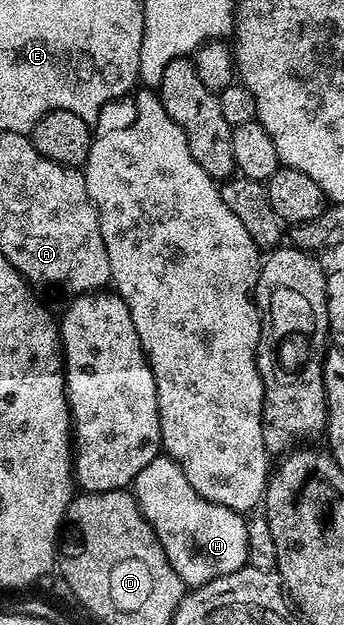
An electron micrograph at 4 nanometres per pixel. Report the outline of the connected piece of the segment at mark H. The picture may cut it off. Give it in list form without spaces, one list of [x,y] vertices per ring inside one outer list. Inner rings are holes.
[[[159,455],[152,459],[152,463],[136,475],[132,492],[183,586],[203,585],[212,579],[220,579],[220,575],[232,575],[232,571],[247,568],[247,518],[235,509],[201,497],[196,487],[188,483],[188,475],[184,475],[169,456]]]

